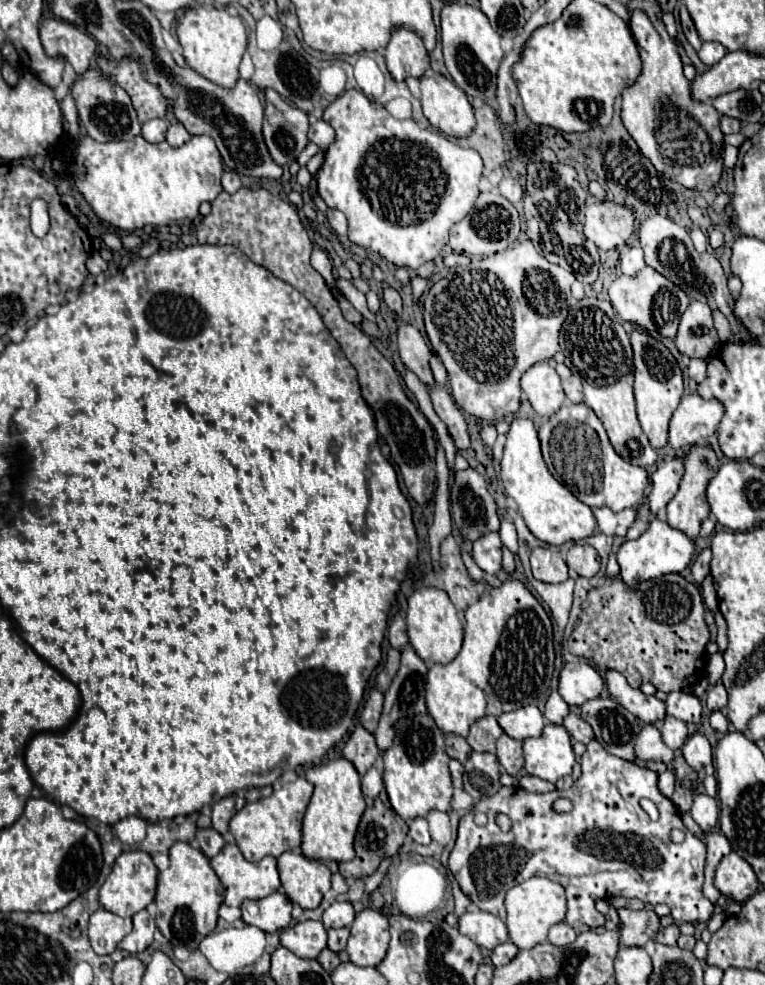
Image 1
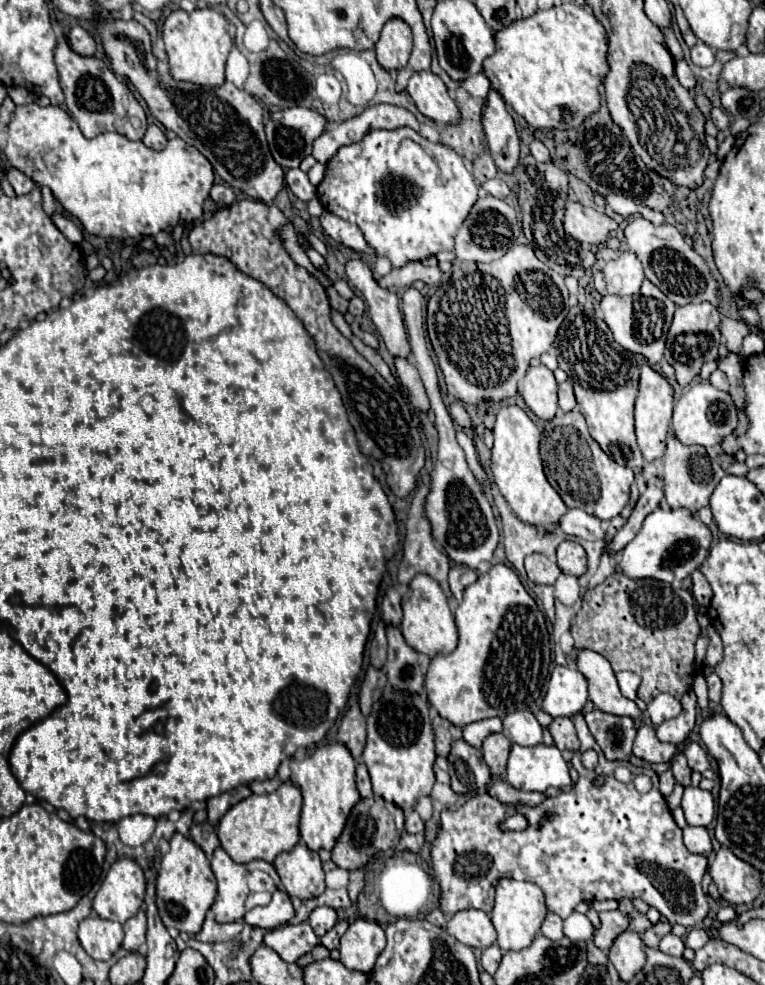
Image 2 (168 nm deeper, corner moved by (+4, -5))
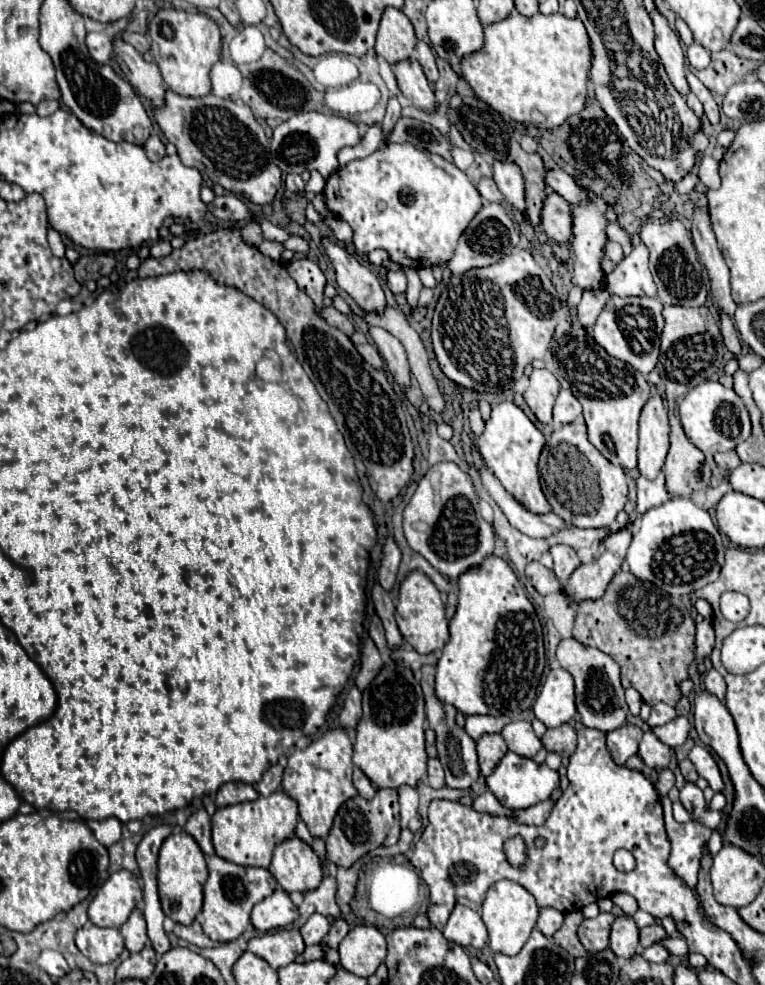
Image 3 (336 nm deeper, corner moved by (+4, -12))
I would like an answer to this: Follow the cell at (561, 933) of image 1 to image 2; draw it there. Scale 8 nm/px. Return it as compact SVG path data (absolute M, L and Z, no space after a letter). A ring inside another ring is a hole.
M548 912L544 918L544 924L542 924L542 934L550 940L560 940L564 936L562 934L562 918L558 914Z

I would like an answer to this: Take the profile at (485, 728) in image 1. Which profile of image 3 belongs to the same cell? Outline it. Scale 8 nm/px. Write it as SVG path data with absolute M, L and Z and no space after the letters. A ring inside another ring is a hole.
M474 715L474 717L466 717L466 733L478 741L482 735L486 733L500 733L504 729L504 725L508 723L510 719L500 715L500 717L492 717L492 715Z

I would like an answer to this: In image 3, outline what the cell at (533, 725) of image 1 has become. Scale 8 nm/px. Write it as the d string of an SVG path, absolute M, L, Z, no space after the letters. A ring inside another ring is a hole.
M514 721L502 729L502 737L510 751L522 757L534 757L542 749L542 741L536 737L528 721Z

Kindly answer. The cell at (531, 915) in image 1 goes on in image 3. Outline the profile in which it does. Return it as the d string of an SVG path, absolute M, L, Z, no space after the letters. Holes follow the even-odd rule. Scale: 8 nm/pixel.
M498 881L488 889L488 895L482 905L482 921L488 927L488 945L494 953L518 955L524 947L528 935L536 927L538 921L538 905L532 893L528 893L522 885L512 881Z

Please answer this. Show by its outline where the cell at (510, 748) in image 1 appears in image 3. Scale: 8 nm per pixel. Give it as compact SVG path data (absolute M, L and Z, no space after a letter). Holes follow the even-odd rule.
M494 733L494 735L484 735L476 743L476 751L478 751L480 773L484 777L488 777L496 769L496 765L500 763L500 759L506 755L508 747L506 747L506 741L502 739L502 735Z

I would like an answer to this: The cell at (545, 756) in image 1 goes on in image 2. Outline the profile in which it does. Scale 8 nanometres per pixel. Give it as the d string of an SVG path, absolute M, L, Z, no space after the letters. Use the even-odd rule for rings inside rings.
M514 744L506 766L506 782L518 790L546 792L546 788L570 786L568 764L564 762L556 746L532 746L524 748Z

